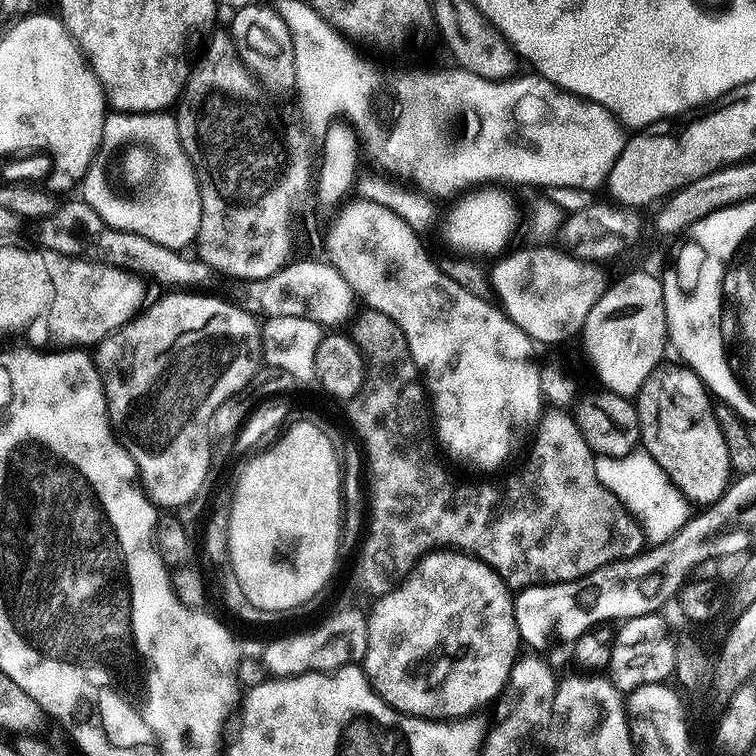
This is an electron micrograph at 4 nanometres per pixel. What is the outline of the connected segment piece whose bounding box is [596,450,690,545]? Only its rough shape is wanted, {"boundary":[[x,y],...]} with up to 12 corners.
{"boundary":[[648,452],[597,456],[598,482],[649,545],[690,518],[690,501]]}

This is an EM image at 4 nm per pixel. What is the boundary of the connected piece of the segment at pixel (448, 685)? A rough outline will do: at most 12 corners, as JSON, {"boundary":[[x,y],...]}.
{"boundary":[[425,553],[367,613],[391,708],[459,720],[522,652],[513,593]]}

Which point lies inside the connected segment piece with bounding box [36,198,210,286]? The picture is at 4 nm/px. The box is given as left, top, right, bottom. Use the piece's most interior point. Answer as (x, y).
(77, 230)

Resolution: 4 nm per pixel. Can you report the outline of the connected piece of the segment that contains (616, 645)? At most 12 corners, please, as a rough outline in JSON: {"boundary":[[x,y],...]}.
{"boundary":[[663,615],[615,629],[606,675],[627,694],[675,673]]}

